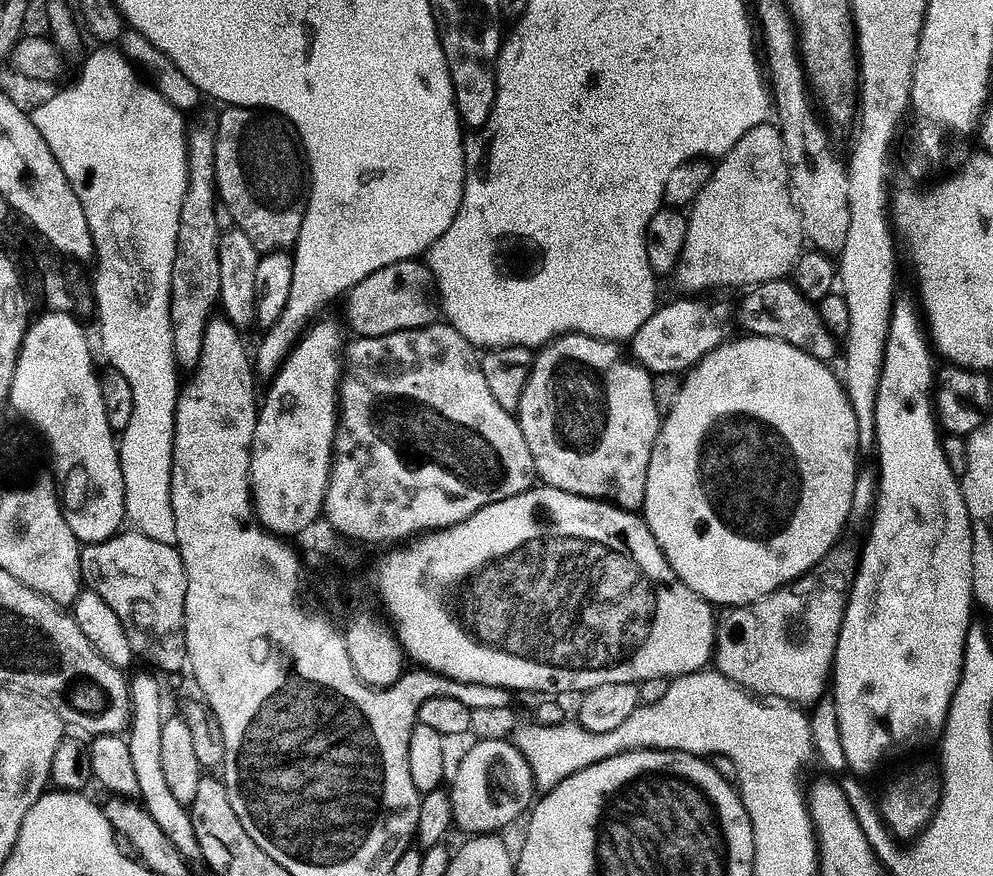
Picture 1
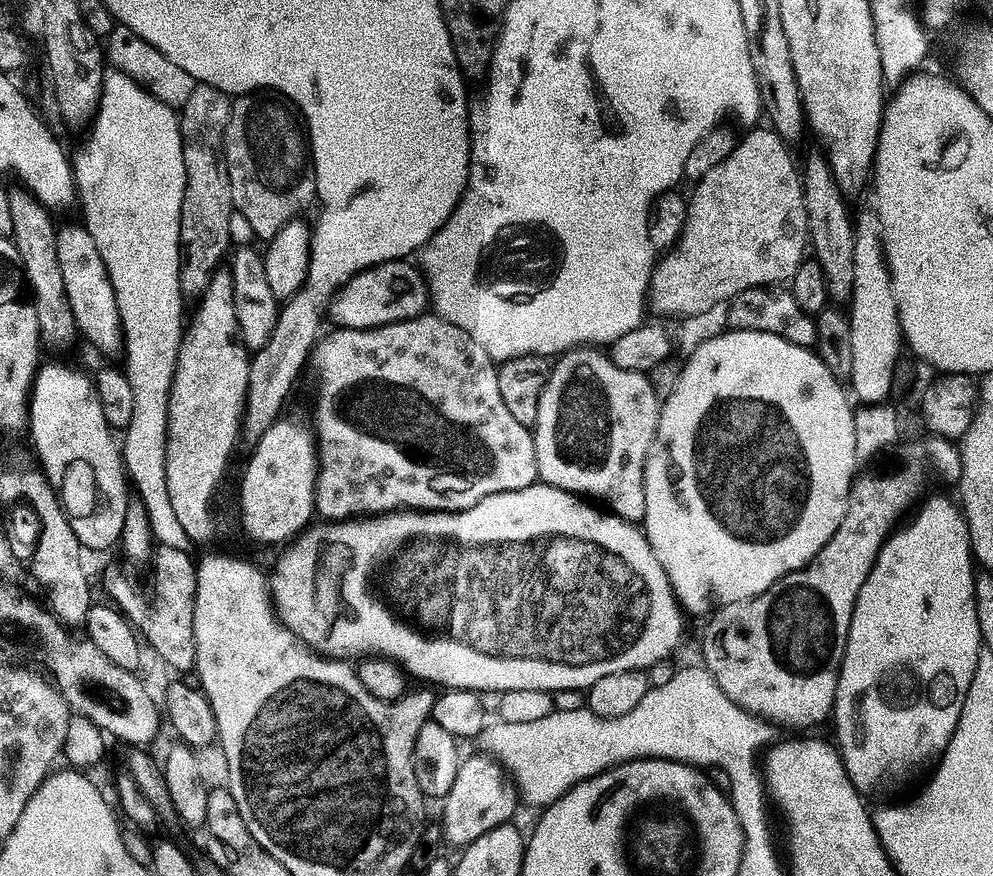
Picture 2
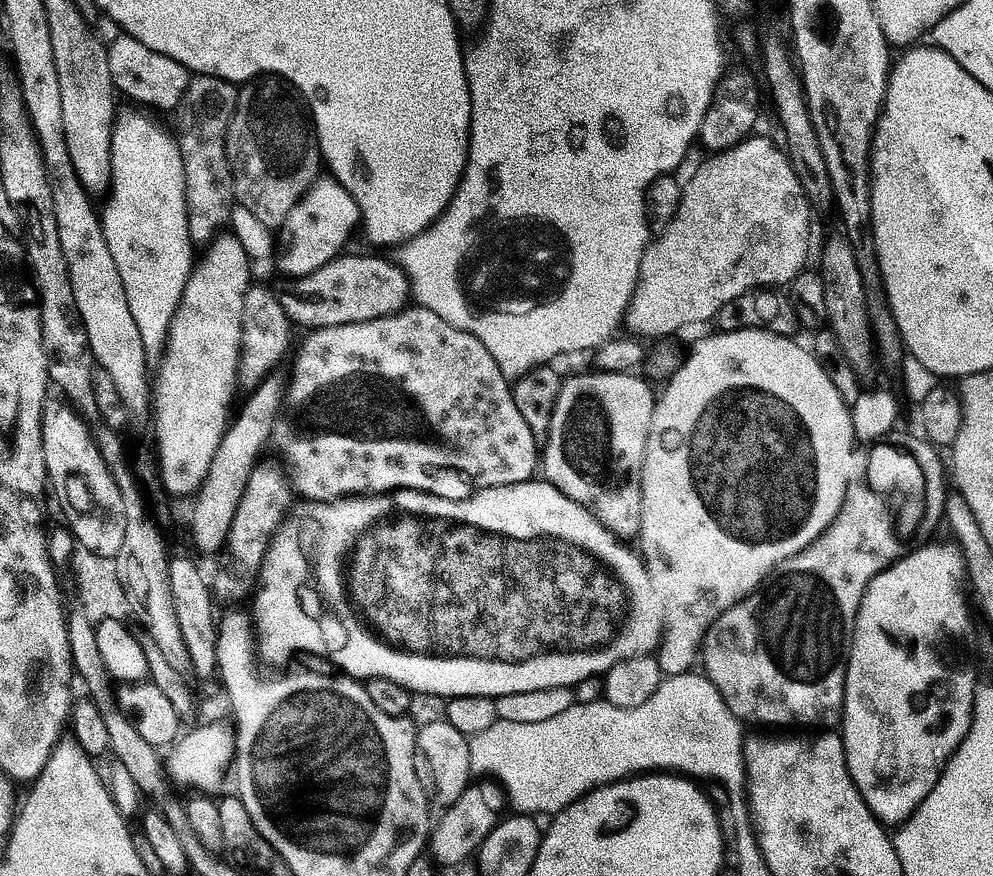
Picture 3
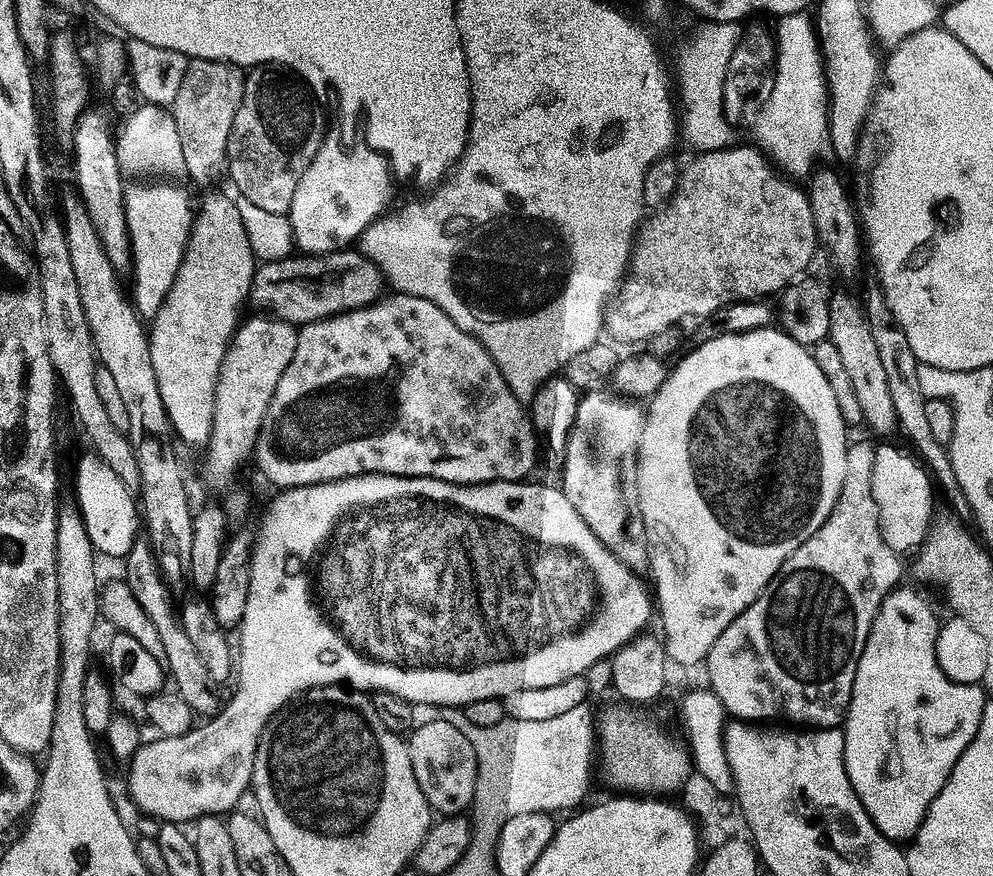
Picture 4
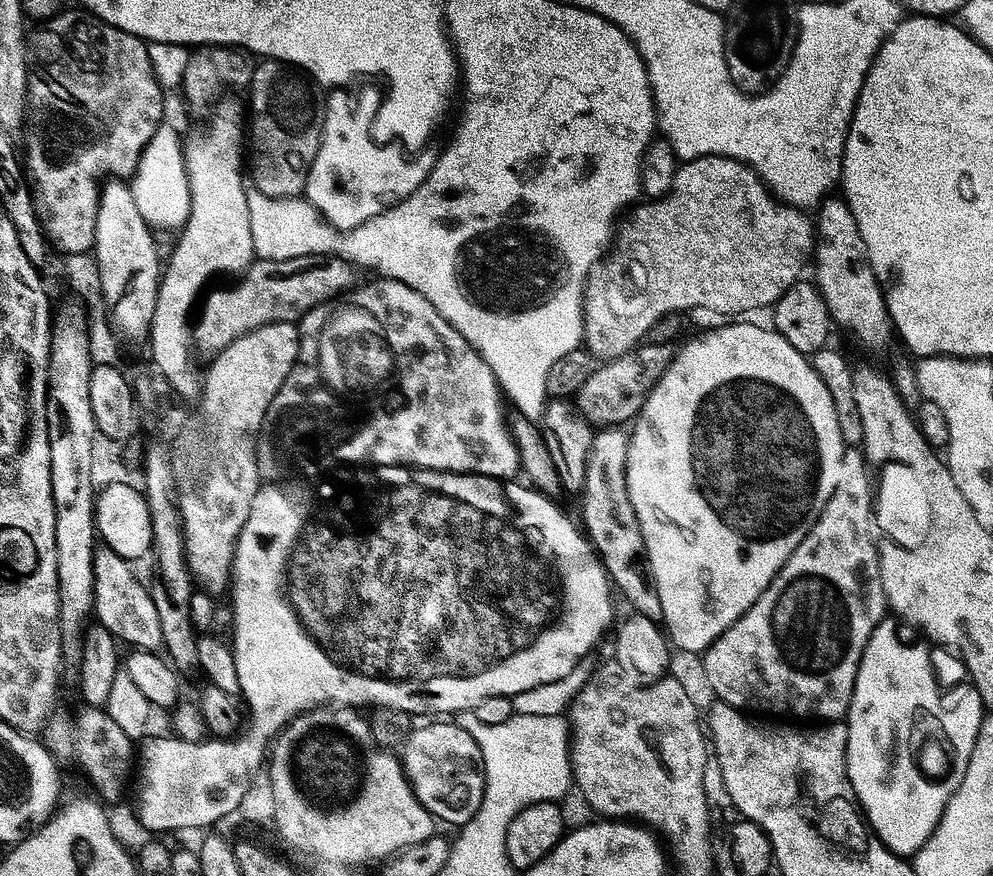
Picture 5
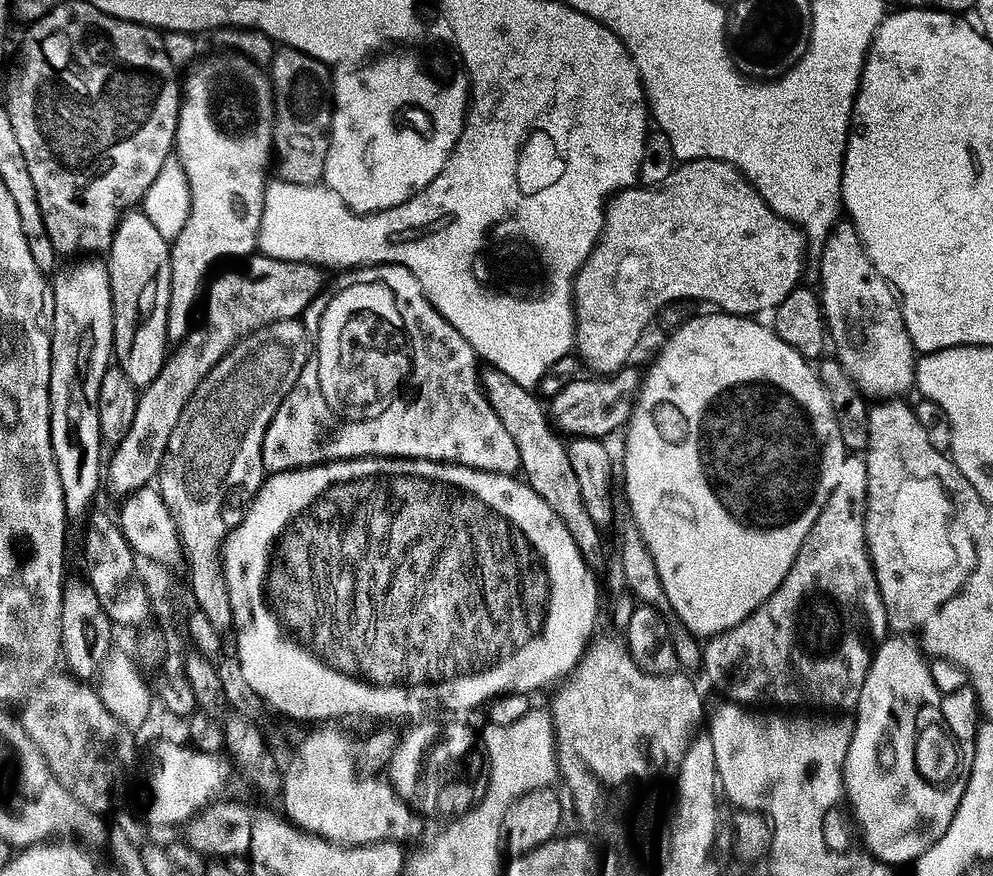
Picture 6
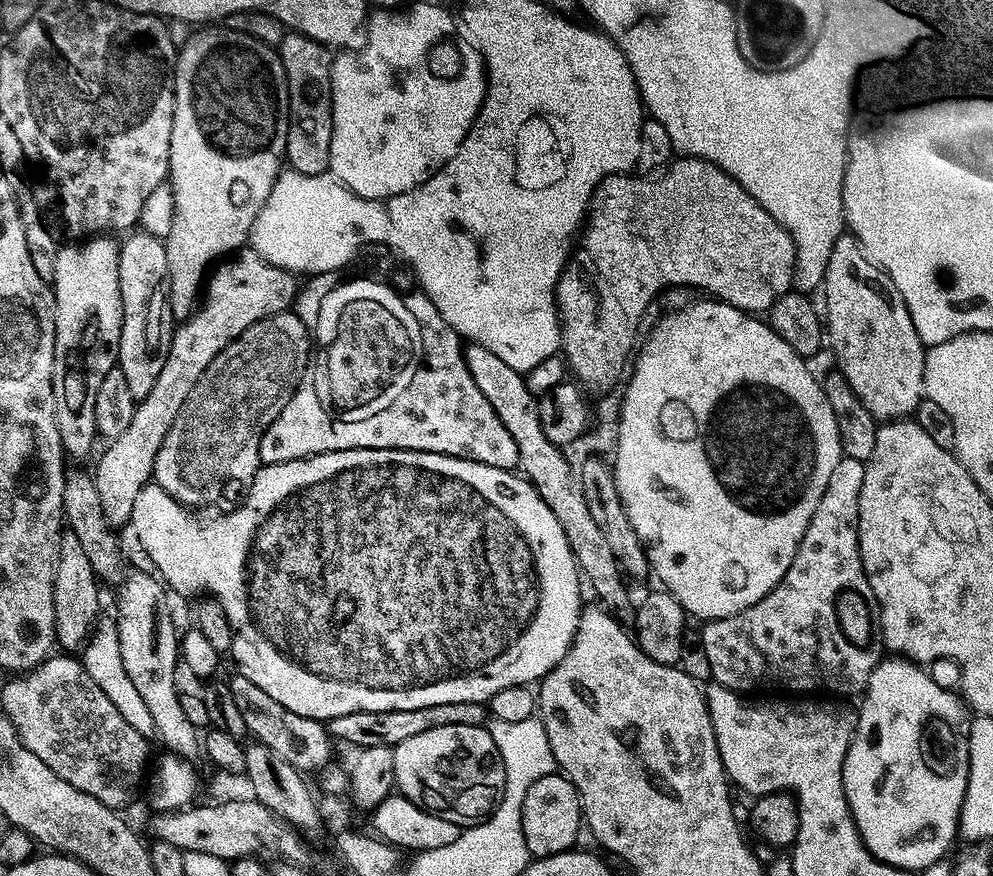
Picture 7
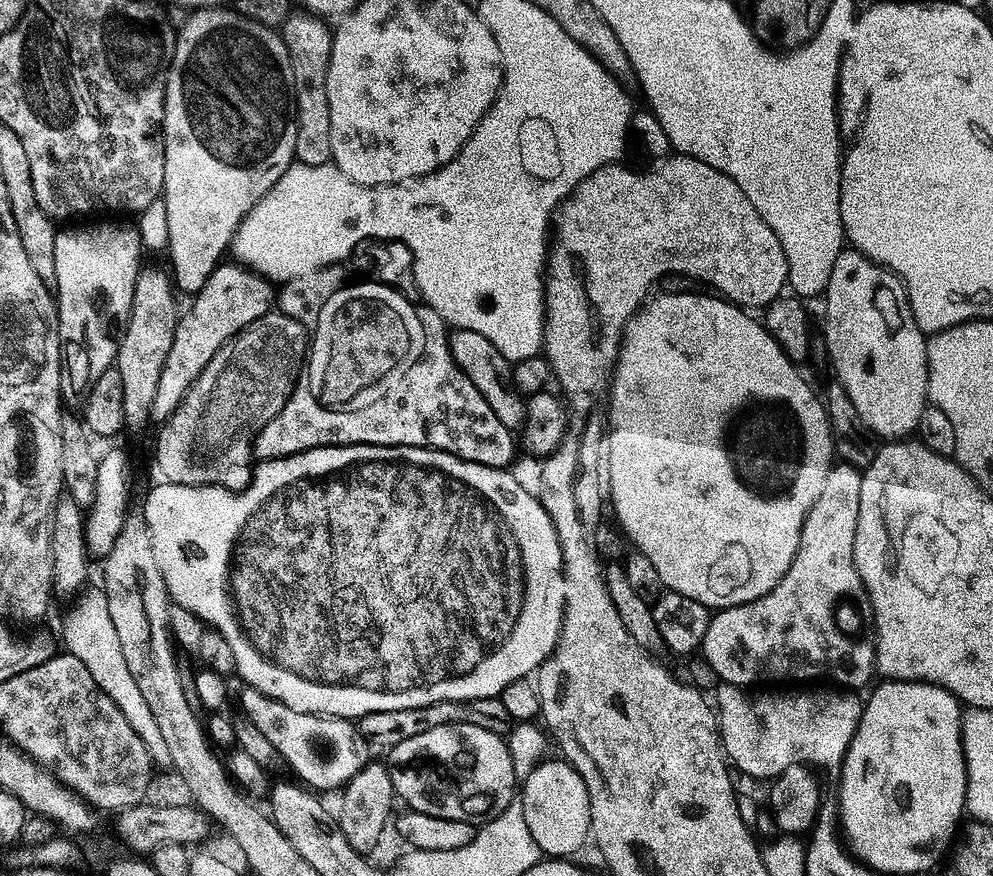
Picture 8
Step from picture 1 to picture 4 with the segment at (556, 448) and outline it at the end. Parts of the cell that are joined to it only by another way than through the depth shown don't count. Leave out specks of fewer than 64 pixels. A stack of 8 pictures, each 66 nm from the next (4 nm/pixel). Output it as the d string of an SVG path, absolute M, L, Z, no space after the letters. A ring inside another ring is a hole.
M604 390L589 391L579 401L576 421L562 456L562 490L598 540L629 570L644 578L649 575L652 563L636 475L646 412L639 408L639 403L615 391L600 391Z

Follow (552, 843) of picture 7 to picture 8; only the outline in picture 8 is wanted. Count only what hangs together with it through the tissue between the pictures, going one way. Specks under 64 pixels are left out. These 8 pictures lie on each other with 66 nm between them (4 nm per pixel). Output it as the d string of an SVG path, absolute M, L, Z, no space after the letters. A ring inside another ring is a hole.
M563 758L545 759L522 780L522 810L541 853L548 858L576 858L592 835L590 794L582 774Z

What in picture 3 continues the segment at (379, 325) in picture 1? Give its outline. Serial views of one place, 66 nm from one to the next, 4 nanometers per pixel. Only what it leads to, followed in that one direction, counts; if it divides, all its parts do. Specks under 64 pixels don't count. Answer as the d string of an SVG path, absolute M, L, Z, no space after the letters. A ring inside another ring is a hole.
M341 254L320 270L289 283L282 301L293 325L300 327L301 324L304 330L315 330L372 322L403 312L413 303L412 280L395 259L348 255Z

